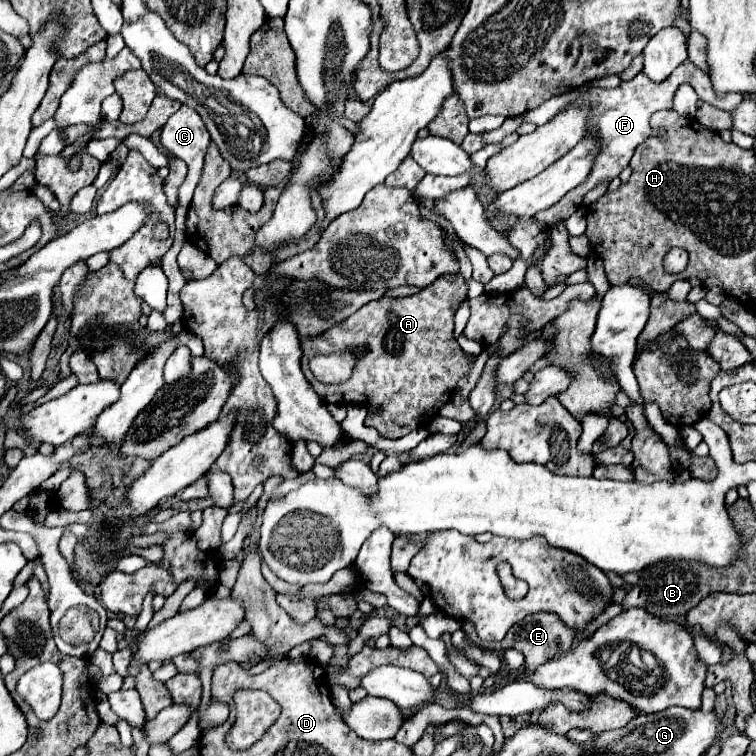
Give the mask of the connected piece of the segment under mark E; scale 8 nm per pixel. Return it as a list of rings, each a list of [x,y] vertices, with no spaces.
[[[532,613],[528,617],[524,617],[522,621],[518,621],[516,625],[512,625],[512,629],[506,633],[506,637],[500,641],[500,643],[486,643],[482,641],[478,635],[476,635],[476,629],[472,625],[472,621],[462,621],[462,631],[466,633],[466,637],[478,645],[478,647],[484,647],[484,649],[498,649],[498,651],[504,651],[504,649],[518,649],[526,655],[526,663],[524,663],[524,671],[528,669],[536,669],[536,665],[548,661],[548,657],[556,657],[556,653],[562,653],[564,649],[570,649],[574,645],[574,629],[570,629],[568,625],[562,623],[560,617],[556,617],[554,613]]]

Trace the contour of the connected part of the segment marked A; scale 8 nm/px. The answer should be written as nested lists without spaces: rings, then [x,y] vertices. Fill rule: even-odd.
[[[454,275],[454,281],[442,277],[436,285],[430,285],[412,297],[382,297],[370,301],[344,323],[330,329],[330,333],[300,343],[302,373],[326,403],[362,403],[366,407],[378,407],[380,413],[374,417],[368,415],[366,425],[374,427],[382,437],[400,439],[414,429],[420,429],[420,425],[428,425],[442,405],[450,401],[458,379],[472,369],[470,355],[466,355],[454,341],[452,301],[456,299],[466,299],[462,275]],[[360,345],[366,345],[368,353],[358,361],[350,381],[340,385],[322,385],[316,381],[308,367],[310,353],[332,353],[338,349],[356,349]]]

